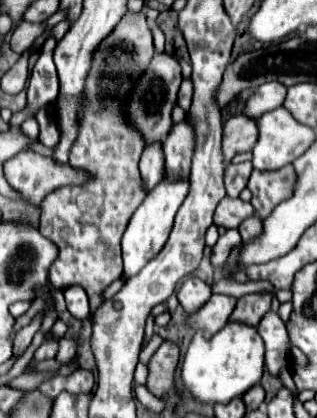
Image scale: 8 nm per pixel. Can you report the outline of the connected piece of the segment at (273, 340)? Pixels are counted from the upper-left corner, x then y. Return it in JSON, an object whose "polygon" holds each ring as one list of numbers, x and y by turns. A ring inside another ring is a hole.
{"polygon":[[268,312,258,324,258,334,266,344,266,370,280,378,280,370,290,366,290,340,286,334,286,324,276,312]]}

